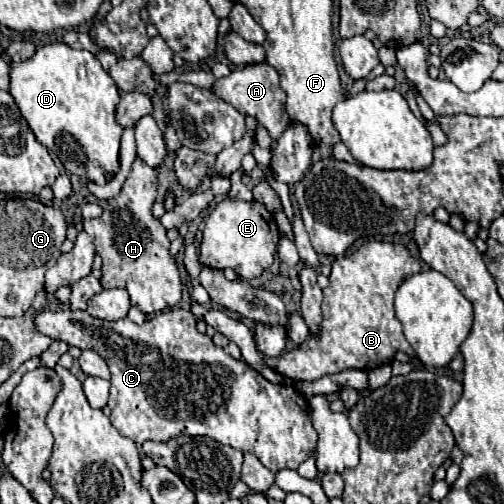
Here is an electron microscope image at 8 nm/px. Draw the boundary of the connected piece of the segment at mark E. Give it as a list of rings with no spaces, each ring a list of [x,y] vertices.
[[[225,197],[215,205],[215,209],[205,219],[203,241],[199,247],[199,261],[211,269],[233,269],[243,279],[259,277],[271,263],[277,253],[279,229],[273,215],[257,201],[241,201]]]

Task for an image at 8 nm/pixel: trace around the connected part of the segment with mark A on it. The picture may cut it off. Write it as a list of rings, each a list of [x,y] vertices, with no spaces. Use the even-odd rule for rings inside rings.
[[[259,63],[259,65],[247,65],[243,69],[235,69],[231,71],[231,75],[215,79],[211,91],[219,99],[233,105],[241,115],[249,115],[257,121],[259,127],[265,127],[271,137],[271,151],[275,149],[277,139],[289,127],[289,117],[285,113],[285,91],[279,87],[279,73],[271,65]]]

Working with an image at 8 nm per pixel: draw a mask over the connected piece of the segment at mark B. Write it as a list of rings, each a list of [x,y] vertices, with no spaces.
[[[367,241],[349,255],[333,261],[329,287],[323,289],[323,321],[319,335],[309,335],[301,347],[283,353],[277,371],[295,381],[315,381],[345,369],[375,369],[389,363],[397,351],[415,355],[393,311],[393,297],[403,279],[421,271],[417,259],[401,243]]]

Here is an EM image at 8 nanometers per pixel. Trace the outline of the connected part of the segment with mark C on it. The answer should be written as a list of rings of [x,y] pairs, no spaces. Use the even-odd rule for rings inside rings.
[[[173,307],[153,315],[143,325],[135,325],[127,317],[107,323],[91,317],[87,311],[59,309],[37,313],[33,325],[41,335],[63,339],[79,349],[97,351],[107,361],[111,369],[111,423],[121,435],[135,443],[143,443],[147,439],[167,441],[179,435],[205,435],[221,441],[223,445],[253,453],[273,473],[281,469],[297,469],[317,447],[317,431],[311,423],[307,397],[297,387],[267,381],[249,363],[233,359],[221,347],[213,345],[207,335],[201,335],[195,329],[195,317],[191,311]],[[169,409],[175,409],[175,417],[167,415]]]

